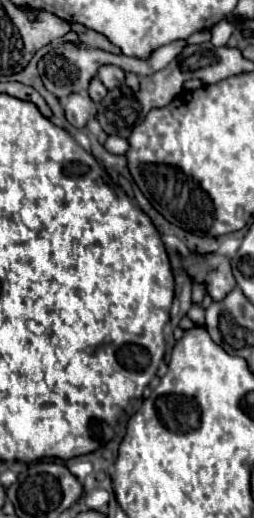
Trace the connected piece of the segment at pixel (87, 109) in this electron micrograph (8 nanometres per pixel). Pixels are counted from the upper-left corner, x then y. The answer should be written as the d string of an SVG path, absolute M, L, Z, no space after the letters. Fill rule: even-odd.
M86 91L72 93L66 97L64 115L70 125L86 125L90 117L96 117L96 105L86 95Z

